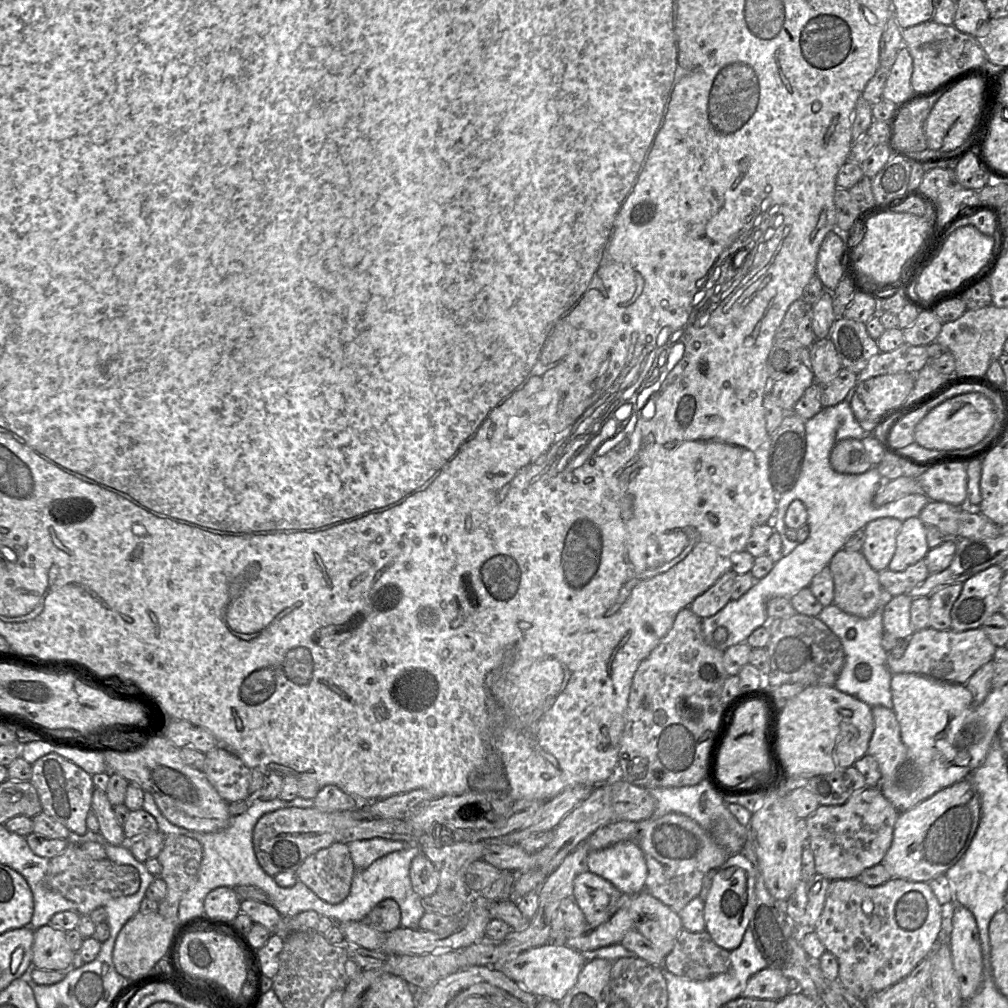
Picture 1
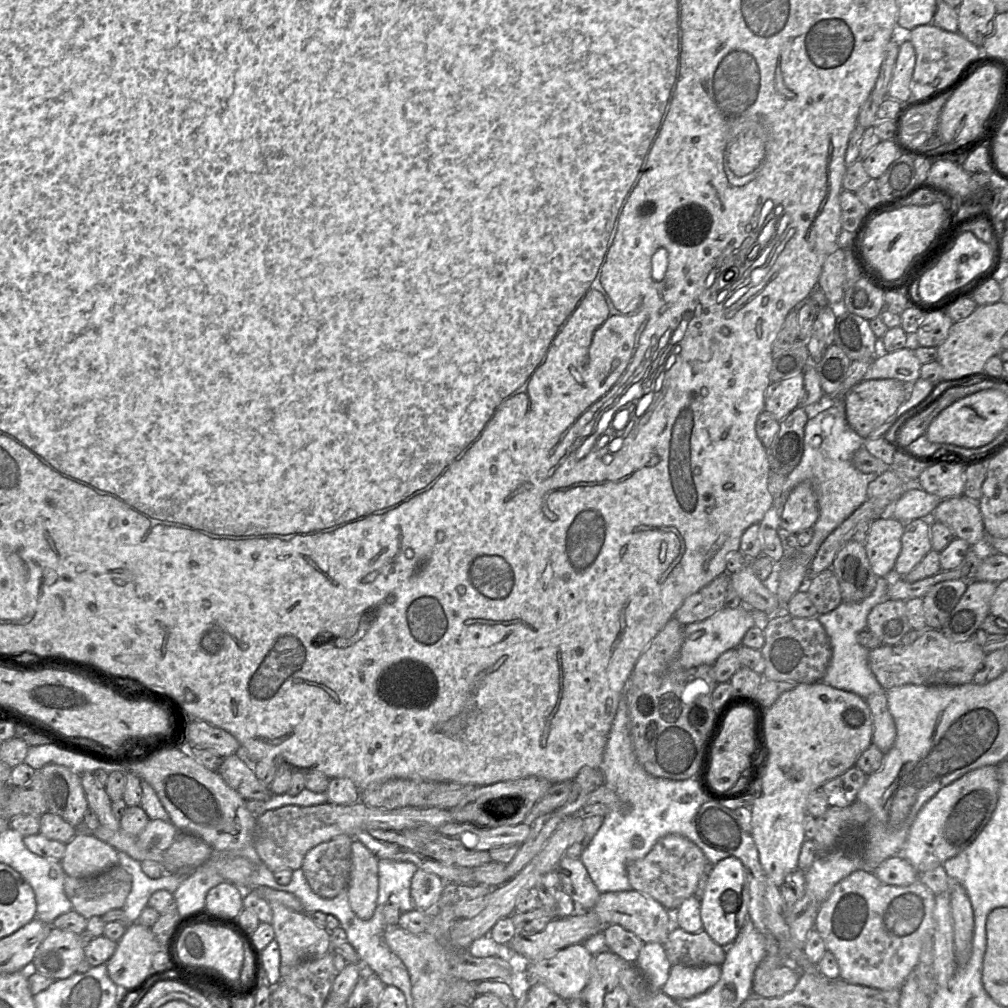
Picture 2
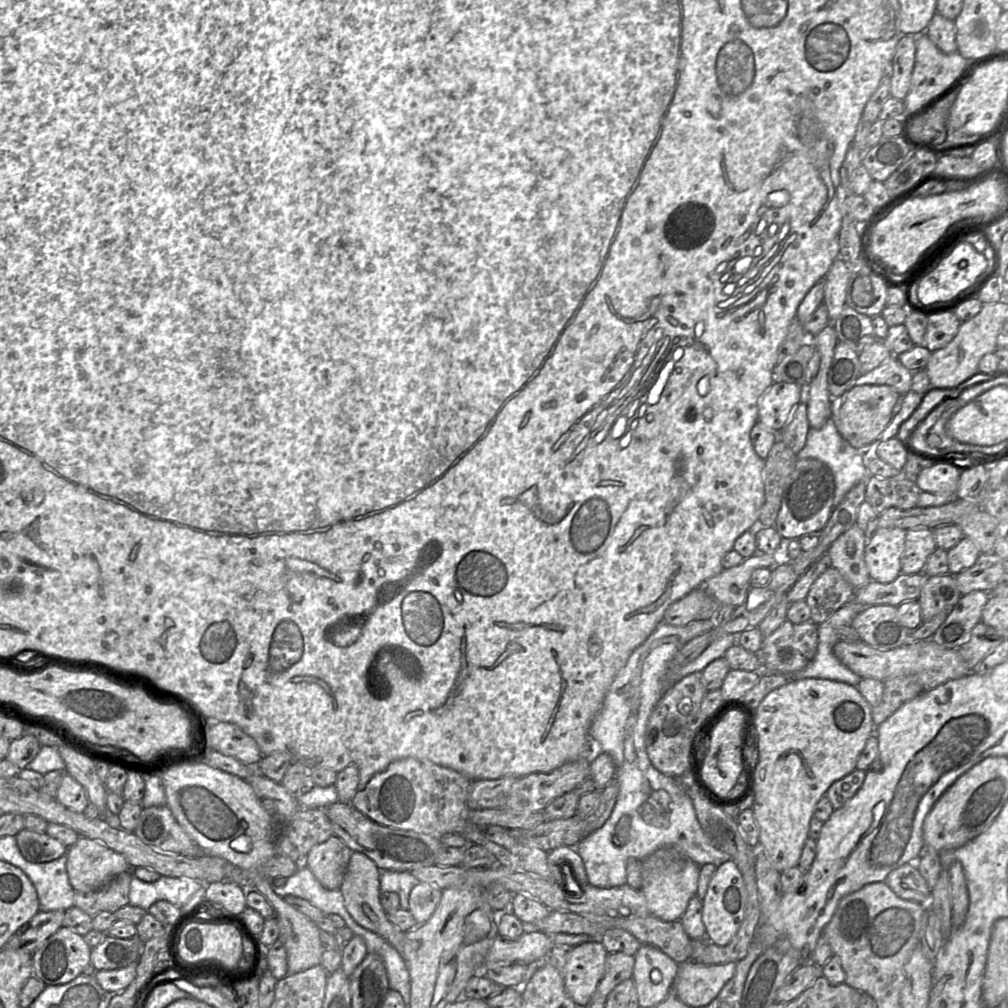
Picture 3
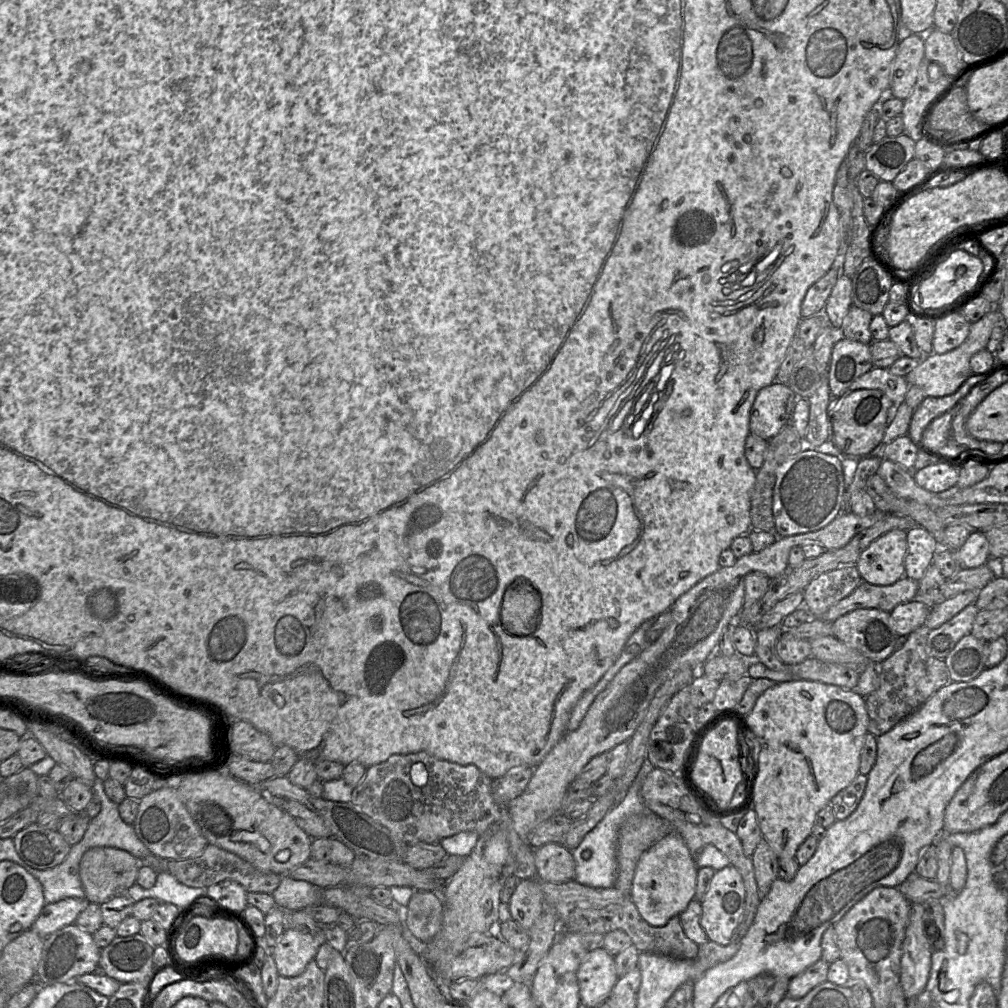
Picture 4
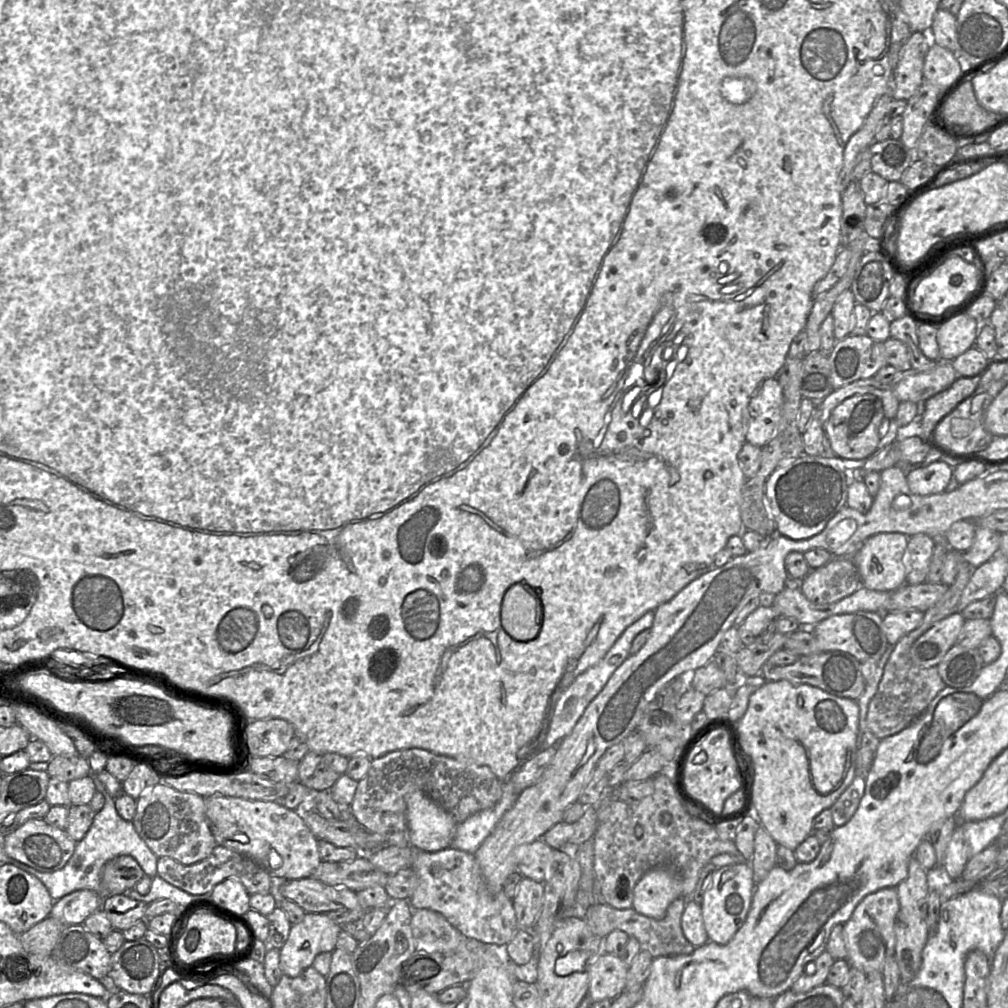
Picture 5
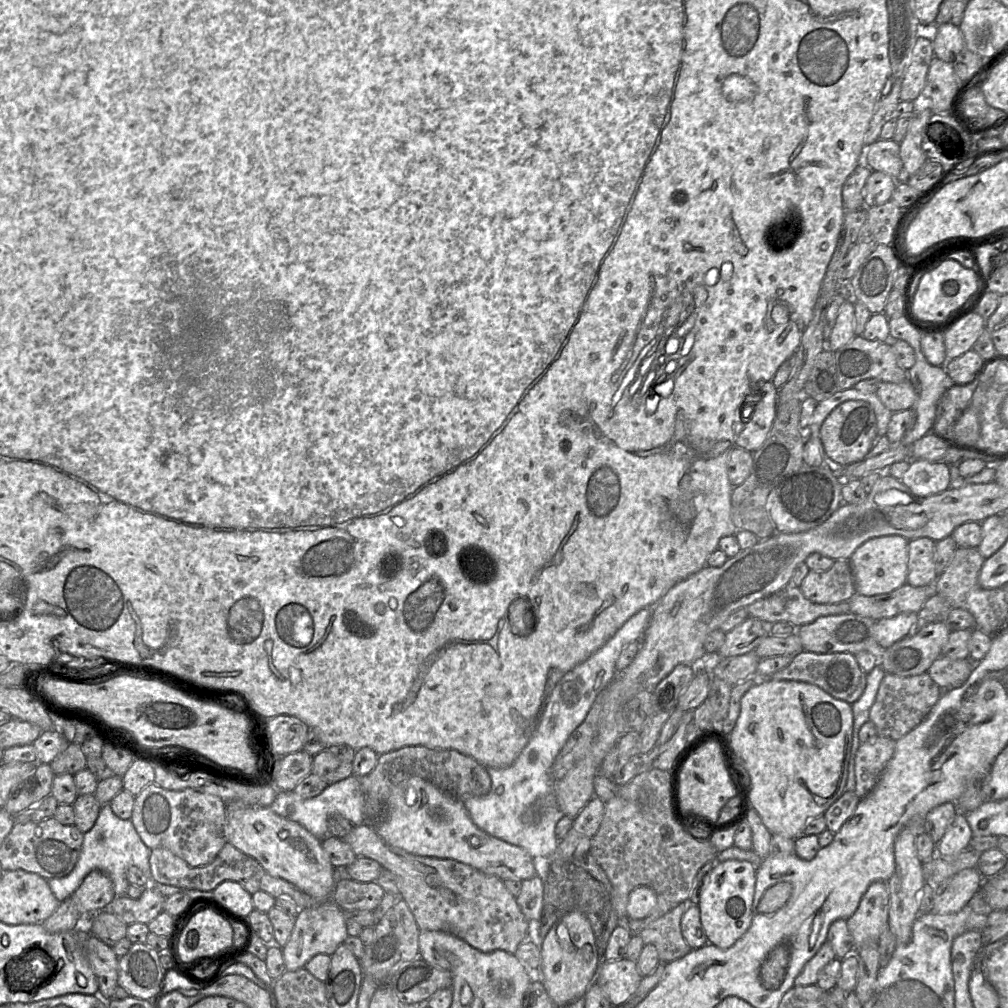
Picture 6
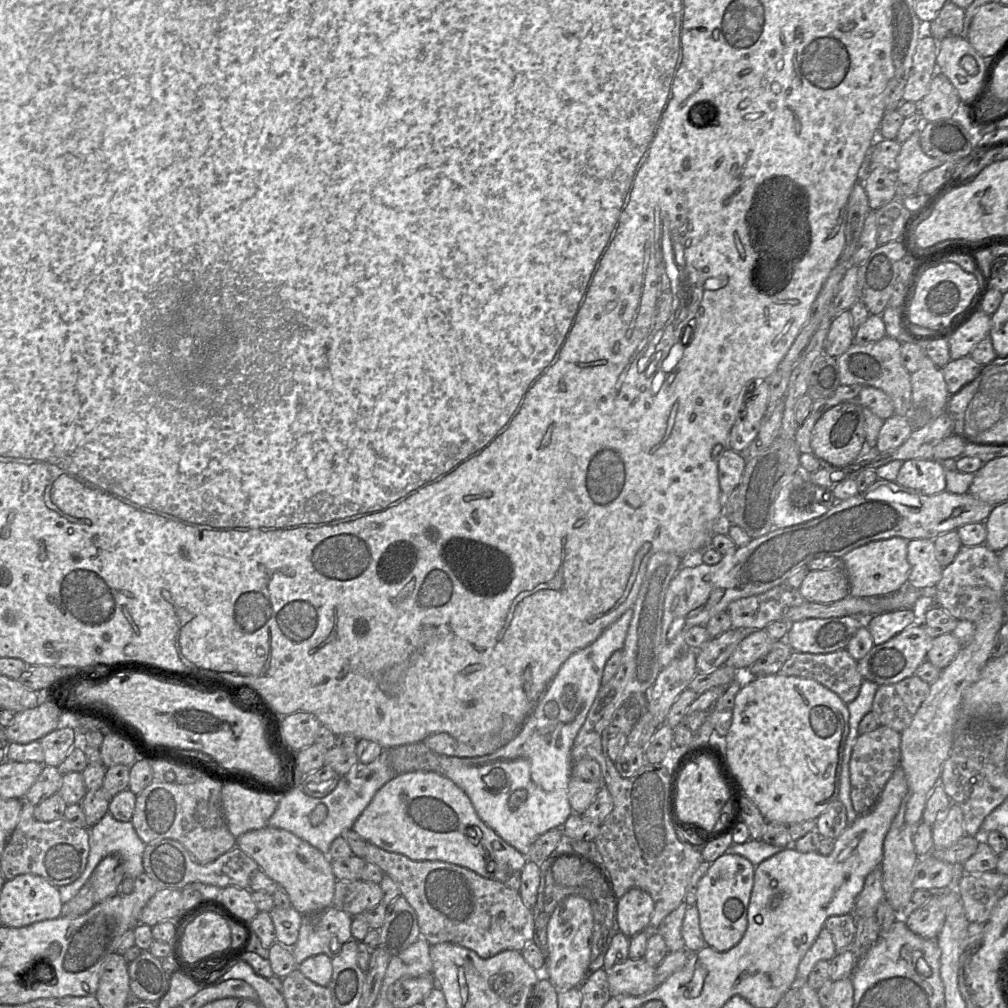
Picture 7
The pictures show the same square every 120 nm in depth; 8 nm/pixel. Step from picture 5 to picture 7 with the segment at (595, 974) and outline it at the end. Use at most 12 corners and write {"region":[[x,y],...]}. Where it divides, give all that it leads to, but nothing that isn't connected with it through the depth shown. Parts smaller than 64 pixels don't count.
{"region":[[629,958],[610,969],[612,996],[642,996],[657,987],[656,967]]}

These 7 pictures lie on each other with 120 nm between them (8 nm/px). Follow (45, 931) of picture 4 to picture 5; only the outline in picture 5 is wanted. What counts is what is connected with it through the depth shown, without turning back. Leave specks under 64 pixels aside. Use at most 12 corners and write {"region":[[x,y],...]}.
{"region":[[77,890],[54,901],[49,916],[82,924],[101,908],[96,891]]}

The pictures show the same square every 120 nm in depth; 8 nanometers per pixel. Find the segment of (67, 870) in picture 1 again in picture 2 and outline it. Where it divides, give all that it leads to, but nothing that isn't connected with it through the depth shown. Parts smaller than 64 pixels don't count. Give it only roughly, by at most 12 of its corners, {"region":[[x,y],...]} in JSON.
{"region":[[120,865],[64,879],[85,919],[122,909],[132,876]]}

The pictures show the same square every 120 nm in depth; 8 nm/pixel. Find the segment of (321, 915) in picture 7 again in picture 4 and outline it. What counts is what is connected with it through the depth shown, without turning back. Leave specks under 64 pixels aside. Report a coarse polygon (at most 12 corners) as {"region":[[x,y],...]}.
{"region":[[287,928],[268,950],[279,975],[304,972],[325,942]]}

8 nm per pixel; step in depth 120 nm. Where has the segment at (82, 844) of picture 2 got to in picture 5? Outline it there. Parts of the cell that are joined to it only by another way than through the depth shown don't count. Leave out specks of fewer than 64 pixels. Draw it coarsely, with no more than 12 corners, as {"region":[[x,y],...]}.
{"region":[[129,855],[108,861],[101,897],[134,888],[145,873]]}

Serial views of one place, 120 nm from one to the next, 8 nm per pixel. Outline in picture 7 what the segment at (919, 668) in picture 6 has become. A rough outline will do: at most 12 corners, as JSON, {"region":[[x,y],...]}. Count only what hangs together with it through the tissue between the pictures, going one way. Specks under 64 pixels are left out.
{"region":[[918,621],[857,661],[878,686],[914,676],[933,639]]}

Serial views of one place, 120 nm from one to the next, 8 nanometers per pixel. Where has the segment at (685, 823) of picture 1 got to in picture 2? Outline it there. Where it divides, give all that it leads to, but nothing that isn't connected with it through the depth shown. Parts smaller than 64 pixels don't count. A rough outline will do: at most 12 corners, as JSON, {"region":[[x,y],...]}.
{"region":[[684,836],[629,861],[633,890],[676,911],[707,863]]}

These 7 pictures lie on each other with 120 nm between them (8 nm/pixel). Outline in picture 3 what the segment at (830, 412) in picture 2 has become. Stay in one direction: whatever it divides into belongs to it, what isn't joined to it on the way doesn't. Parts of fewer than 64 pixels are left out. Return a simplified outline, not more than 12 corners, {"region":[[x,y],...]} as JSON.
{"region":[[832,419],[809,428],[799,459],[832,471],[833,508],[871,476],[867,457],[841,437]]}

